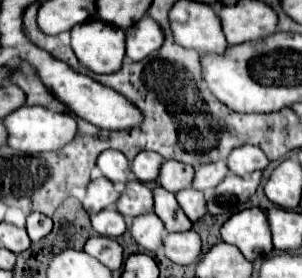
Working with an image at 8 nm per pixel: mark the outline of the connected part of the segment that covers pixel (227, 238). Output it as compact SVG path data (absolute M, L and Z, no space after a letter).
M246 208L230 216L224 222L220 234L224 242L234 244L248 260L256 260L258 256L270 254L274 250L270 226L262 208Z

